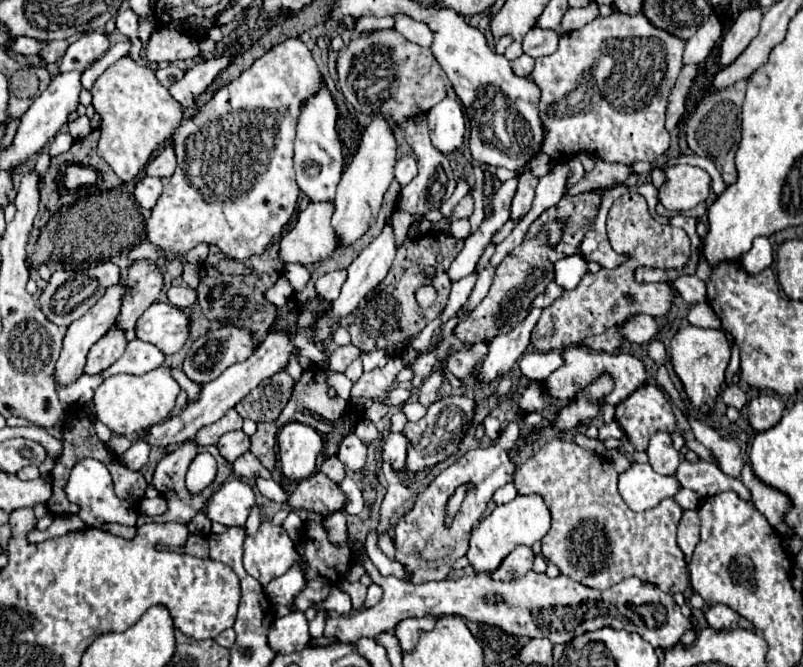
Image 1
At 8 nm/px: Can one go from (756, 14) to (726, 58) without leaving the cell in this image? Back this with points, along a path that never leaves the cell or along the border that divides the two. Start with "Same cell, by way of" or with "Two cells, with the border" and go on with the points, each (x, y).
Same cell, by way of (739, 35)

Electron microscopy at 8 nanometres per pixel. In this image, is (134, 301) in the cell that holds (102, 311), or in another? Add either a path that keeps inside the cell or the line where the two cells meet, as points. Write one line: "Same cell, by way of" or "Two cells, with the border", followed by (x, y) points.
Two cells, with the border (115, 326), (118, 315), (121, 311), (122, 301), (124, 300), (125, 294), (128, 294), (129, 291), (129, 287), (124, 284)

